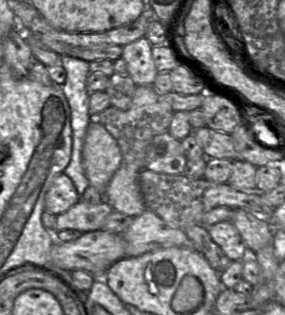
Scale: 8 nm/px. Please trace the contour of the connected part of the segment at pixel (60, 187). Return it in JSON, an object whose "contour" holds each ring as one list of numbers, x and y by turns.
{"contour":[[57,174,44,198,44,211,59,215,81,200,74,183,65,174]]}

